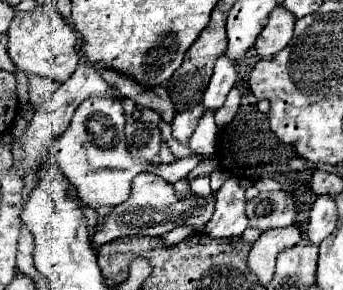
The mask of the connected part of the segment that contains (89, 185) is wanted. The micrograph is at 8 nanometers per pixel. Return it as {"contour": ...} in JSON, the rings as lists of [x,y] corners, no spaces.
{"contour":[[[106,96],[106,100],[88,98],[76,108],[68,130],[62,134],[58,144],[54,144],[54,148],[52,148],[51,154],[54,156],[54,160],[64,170],[70,184],[78,190],[82,204],[96,210],[94,232],[102,230],[102,224],[106,222],[106,208],[114,208],[114,200],[120,200],[120,192],[132,190],[132,176],[136,176],[140,172],[150,172],[150,174],[170,180],[170,184],[176,184],[182,176],[190,174],[196,166],[200,166],[204,162],[204,156],[176,158],[170,164],[138,160],[130,154],[126,154],[126,144],[124,144],[126,140],[122,140],[124,124],[126,124],[126,116],[124,116],[124,108],[122,108],[120,100],[116,100],[112,96]]]}

